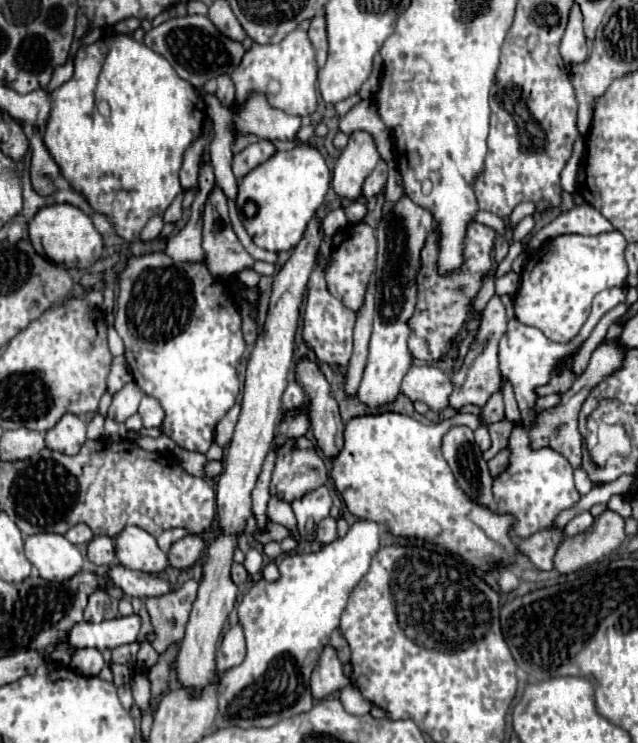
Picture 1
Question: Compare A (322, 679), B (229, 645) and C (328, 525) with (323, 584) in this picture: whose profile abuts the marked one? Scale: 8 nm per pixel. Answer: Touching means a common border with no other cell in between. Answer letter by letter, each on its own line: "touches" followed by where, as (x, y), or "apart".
A: touches (313, 670)
B: touches (245, 645)
C: touches (329, 542)

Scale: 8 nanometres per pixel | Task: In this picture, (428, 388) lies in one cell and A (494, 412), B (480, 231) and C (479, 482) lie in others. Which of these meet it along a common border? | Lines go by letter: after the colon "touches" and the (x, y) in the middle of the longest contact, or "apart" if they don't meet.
A: apart
B: touches (427, 362)
C: apart

